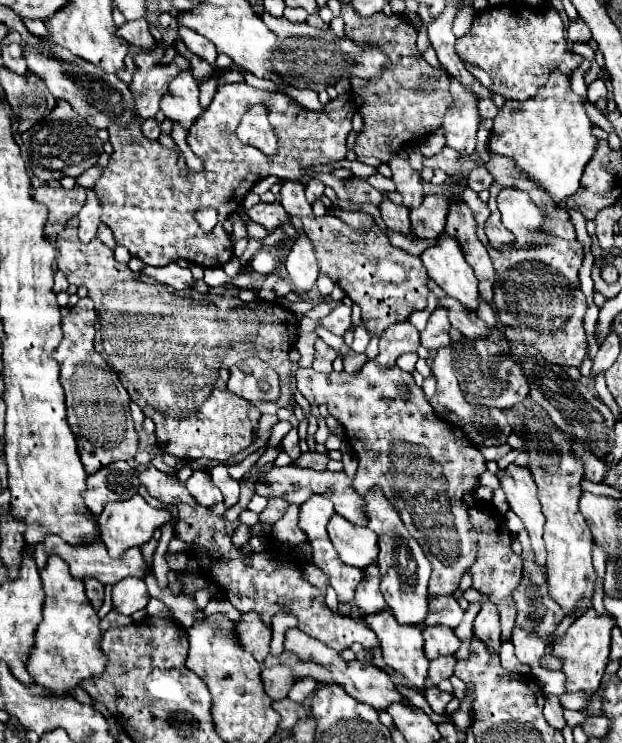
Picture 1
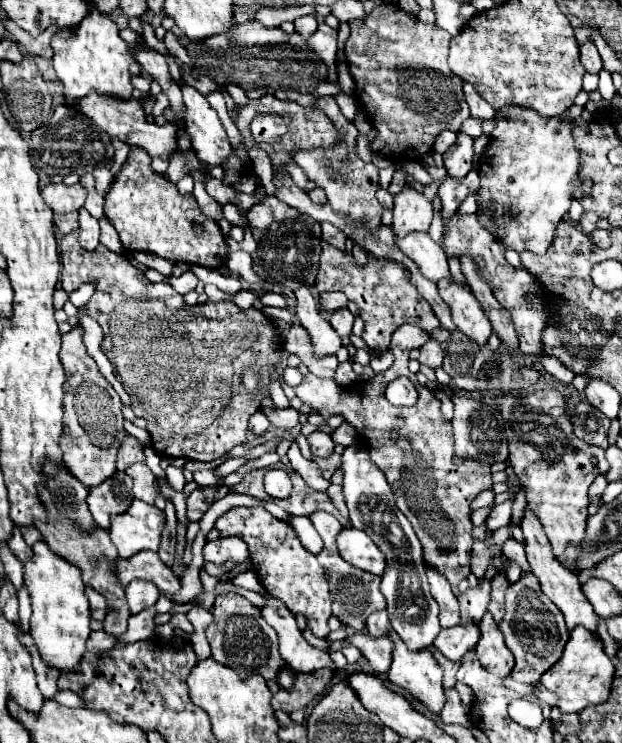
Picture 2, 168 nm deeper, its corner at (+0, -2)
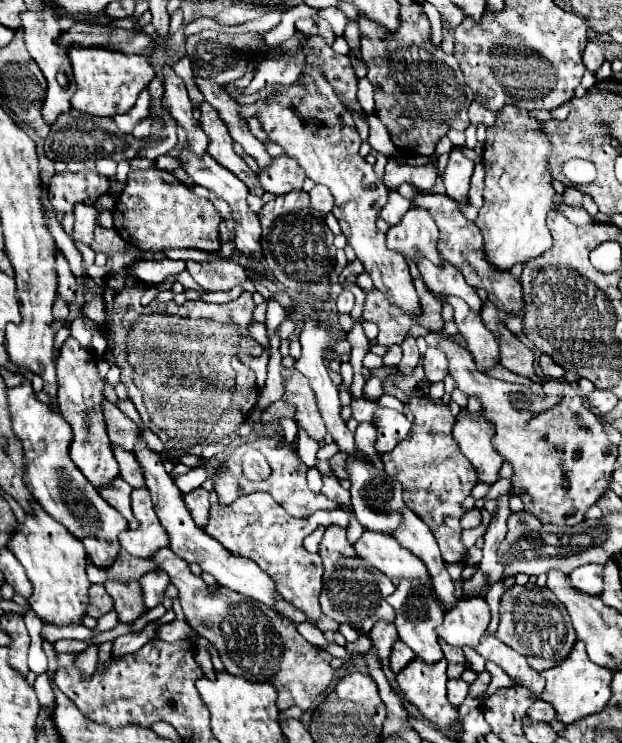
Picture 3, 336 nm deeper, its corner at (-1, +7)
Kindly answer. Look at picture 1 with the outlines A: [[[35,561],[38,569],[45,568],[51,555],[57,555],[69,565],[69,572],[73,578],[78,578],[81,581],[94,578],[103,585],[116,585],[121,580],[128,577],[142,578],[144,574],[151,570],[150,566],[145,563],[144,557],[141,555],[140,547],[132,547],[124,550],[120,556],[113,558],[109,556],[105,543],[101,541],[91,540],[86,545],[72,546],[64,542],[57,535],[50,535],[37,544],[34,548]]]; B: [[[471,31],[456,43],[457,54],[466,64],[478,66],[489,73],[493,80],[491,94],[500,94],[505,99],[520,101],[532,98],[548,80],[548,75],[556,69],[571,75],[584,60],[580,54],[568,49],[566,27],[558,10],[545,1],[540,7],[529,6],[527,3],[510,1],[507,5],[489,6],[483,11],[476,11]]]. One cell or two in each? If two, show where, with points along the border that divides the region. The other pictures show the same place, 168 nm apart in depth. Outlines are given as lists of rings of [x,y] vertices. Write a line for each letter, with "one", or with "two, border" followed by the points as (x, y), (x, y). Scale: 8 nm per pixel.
A: one
B: one

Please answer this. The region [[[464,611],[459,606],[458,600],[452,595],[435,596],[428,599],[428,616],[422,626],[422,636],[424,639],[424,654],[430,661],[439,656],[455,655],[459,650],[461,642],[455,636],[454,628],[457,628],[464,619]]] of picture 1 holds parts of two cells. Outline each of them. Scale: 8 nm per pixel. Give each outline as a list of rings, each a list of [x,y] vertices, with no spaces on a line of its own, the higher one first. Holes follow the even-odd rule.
[[[435,596],[428,599],[428,616],[423,626],[440,625],[454,629],[464,618],[464,611],[454,596]]]
[[[422,626],[422,636],[424,654],[430,661],[439,656],[455,655],[461,644],[454,629],[445,626]]]

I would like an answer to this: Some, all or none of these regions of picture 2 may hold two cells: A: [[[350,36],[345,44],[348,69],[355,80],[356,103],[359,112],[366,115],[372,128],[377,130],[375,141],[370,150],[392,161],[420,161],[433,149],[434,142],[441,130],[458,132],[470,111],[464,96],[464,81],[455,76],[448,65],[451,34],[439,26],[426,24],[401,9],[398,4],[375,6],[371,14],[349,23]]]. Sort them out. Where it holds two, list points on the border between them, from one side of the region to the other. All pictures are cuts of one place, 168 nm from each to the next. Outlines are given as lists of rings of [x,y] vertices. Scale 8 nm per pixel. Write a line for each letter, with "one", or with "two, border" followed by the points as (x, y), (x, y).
A: one

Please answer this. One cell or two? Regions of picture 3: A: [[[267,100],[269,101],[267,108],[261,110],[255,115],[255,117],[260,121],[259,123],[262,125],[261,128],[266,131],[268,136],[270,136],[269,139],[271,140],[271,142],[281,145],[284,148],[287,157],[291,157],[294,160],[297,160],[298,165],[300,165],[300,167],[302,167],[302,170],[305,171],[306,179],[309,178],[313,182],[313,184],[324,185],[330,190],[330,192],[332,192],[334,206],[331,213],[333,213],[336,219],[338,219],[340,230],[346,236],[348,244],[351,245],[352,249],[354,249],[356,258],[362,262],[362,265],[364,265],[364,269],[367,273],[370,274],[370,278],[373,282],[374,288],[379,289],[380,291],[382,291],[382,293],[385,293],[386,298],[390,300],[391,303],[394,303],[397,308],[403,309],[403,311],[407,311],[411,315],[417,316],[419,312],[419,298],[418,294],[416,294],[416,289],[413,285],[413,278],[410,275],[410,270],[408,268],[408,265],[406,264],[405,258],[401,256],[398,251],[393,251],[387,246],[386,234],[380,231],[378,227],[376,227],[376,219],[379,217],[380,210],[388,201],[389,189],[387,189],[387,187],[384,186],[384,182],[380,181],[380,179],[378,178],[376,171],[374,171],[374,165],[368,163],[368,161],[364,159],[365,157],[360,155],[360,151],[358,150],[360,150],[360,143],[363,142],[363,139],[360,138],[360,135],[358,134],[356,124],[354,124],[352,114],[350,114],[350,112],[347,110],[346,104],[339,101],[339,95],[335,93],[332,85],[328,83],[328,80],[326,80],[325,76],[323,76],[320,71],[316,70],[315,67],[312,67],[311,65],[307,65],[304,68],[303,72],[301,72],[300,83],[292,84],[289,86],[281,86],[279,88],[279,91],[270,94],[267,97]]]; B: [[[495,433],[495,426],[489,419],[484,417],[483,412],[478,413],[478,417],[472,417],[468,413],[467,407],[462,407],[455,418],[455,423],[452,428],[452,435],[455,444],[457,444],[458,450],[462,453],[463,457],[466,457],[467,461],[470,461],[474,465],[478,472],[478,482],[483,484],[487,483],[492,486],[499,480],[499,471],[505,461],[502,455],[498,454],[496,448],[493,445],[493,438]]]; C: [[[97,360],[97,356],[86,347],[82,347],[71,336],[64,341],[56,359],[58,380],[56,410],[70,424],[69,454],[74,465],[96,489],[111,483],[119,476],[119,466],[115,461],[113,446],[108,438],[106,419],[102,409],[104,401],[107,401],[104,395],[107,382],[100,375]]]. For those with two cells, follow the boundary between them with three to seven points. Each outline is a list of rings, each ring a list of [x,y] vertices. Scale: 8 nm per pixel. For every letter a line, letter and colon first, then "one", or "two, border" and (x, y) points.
A: one
B: one
C: one

